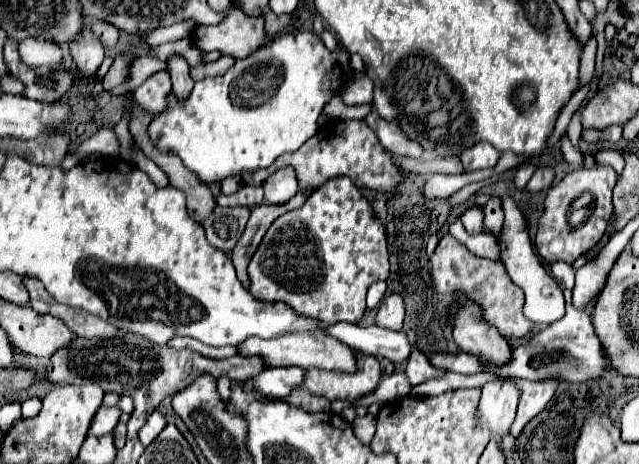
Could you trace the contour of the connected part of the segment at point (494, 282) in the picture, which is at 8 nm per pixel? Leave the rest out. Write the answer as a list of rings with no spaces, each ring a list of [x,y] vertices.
[[[444,235],[438,243],[434,255],[432,255],[432,279],[436,283],[438,295],[440,295],[440,309],[450,309],[454,301],[456,291],[464,291],[474,303],[484,307],[484,319],[494,325],[504,337],[524,337],[532,329],[532,321],[528,321],[522,313],[524,305],[524,293],[518,285],[512,283],[512,279],[506,273],[506,267],[502,261],[490,261],[476,257],[452,235]]]

